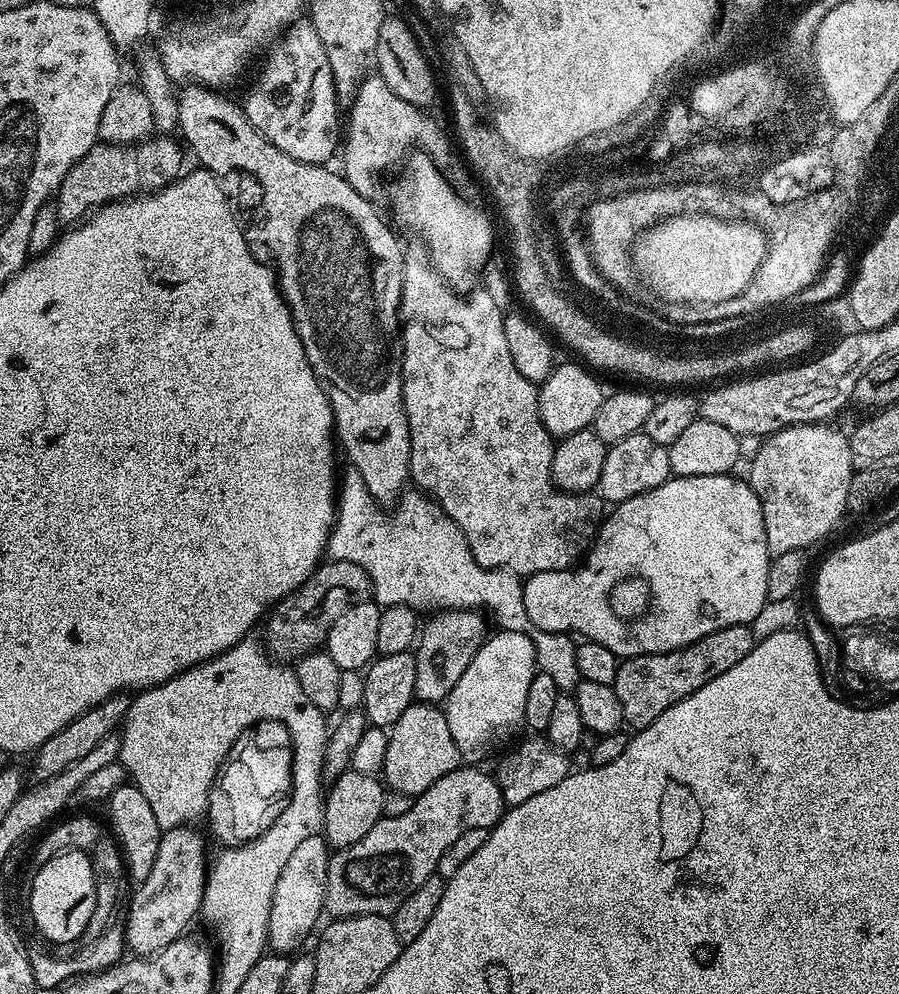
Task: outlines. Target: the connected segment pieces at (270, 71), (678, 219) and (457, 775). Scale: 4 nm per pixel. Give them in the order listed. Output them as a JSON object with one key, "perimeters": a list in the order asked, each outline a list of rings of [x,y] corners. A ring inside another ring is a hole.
{"perimeters":[[[[300,18],[284,28],[263,60],[264,65],[261,66],[248,97],[242,100],[250,126],[254,126],[254,130],[261,132],[271,144],[278,146],[282,154],[290,154],[290,158],[298,162],[327,165],[328,159],[335,152],[337,155],[342,144],[342,105],[336,101],[334,74],[330,74],[326,46],[322,46],[322,38],[318,38],[318,30],[314,30],[311,19]]],[[[702,213],[671,216],[653,224],[641,233],[631,248],[633,266],[637,277],[656,296],[673,300],[676,304],[716,304],[722,300],[733,301],[747,293],[760,263],[768,253],[768,238],[763,227],[745,220],[720,220]]],[[[461,766],[455,768],[446,778],[438,778],[434,786],[430,786],[423,794],[413,799],[410,810],[406,814],[398,814],[398,818],[384,816],[366,838],[354,842],[354,846],[335,849],[328,857],[326,870],[326,886],[323,911],[332,918],[346,916],[387,916],[402,906],[402,902],[426,878],[436,875],[438,858],[446,854],[448,847],[466,830],[475,828],[491,829],[506,811],[504,795],[498,786],[495,775],[491,771],[483,772],[480,766]]]]}

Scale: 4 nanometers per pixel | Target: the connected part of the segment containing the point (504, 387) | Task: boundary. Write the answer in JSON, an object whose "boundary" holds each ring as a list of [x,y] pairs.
{"boundary":[[[409,251],[404,257],[404,277],[400,295],[400,327],[398,329],[398,343],[402,349],[400,354],[402,398],[408,419],[408,437],[412,447],[410,454],[411,483],[425,496],[435,500],[436,505],[459,526],[474,558],[484,568],[507,568],[509,572],[514,572],[521,578],[527,578],[539,572],[565,571],[573,567],[592,547],[592,541],[596,539],[596,533],[599,532],[600,525],[606,519],[605,501],[592,492],[561,492],[553,482],[554,438],[548,433],[544,423],[540,421],[538,388],[533,381],[522,378],[522,374],[514,370],[510,349],[506,347],[505,313],[498,306],[494,306],[494,298],[490,298],[487,290],[479,290],[480,292],[470,293],[468,300],[459,300],[452,293],[455,292],[453,285],[436,271],[431,259],[423,251],[420,252]]]}

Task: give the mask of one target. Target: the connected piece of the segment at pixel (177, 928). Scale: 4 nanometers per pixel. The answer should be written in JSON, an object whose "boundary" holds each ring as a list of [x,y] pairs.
{"boundary":[[[181,826],[165,831],[160,838],[158,858],[154,858],[154,866],[146,878],[135,885],[127,902],[127,920],[125,922],[124,939],[129,949],[137,957],[153,956],[158,950],[170,946],[170,942],[181,939],[192,919],[200,913],[200,903],[204,897],[204,887],[208,884],[210,856],[204,853],[204,840],[195,832],[195,827]]]}

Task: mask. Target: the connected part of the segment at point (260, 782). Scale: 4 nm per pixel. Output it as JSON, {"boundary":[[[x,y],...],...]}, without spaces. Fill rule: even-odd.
{"boundary":[[[263,720],[247,728],[228,751],[224,764],[246,768],[246,772],[232,772],[232,778],[240,782],[240,788],[236,788],[238,796],[289,799],[292,790],[292,739],[287,730],[278,726],[277,720]]]}

